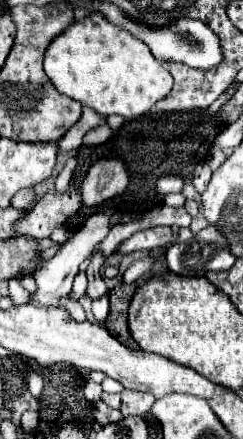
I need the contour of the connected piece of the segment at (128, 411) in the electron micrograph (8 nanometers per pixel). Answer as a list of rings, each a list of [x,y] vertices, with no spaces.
[[[122,390],[122,414],[124,416],[144,416],[152,404],[154,404],[152,394],[144,394],[138,390]]]

